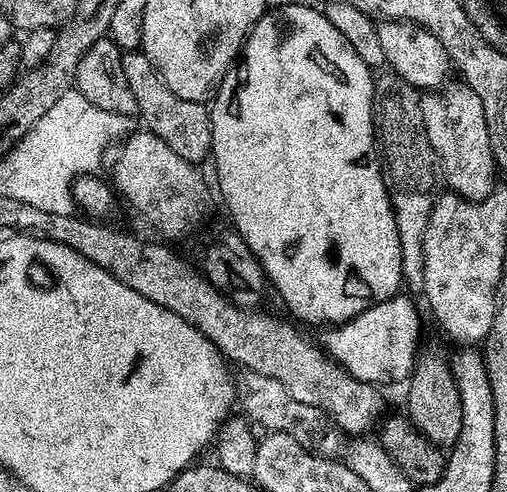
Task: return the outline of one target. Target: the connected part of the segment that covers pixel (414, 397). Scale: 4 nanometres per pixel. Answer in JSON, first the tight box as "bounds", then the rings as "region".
{"bounds":[406,351,462,449],"region":[[[432,351],[429,355],[421,354],[416,361],[416,367],[412,370],[407,380],[408,386],[408,412],[406,418],[425,439],[436,444],[437,448],[448,449],[458,441],[458,433],[462,433],[462,401],[458,393],[456,378],[452,375],[452,364],[440,351]]]}

